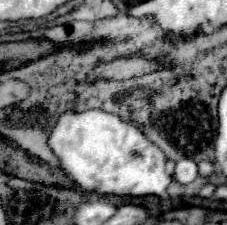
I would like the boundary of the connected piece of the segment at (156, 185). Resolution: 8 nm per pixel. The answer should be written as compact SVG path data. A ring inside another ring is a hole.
M86 110L86 112L64 112L56 124L56 128L50 134L48 144L52 146L54 154L60 158L60 164L66 172L66 176L76 182L78 194L82 198L88 196L162 196L172 182L172 178L166 174L166 156L164 152L144 136L140 128L136 128L132 122L122 120L118 114L108 114L104 110Z

